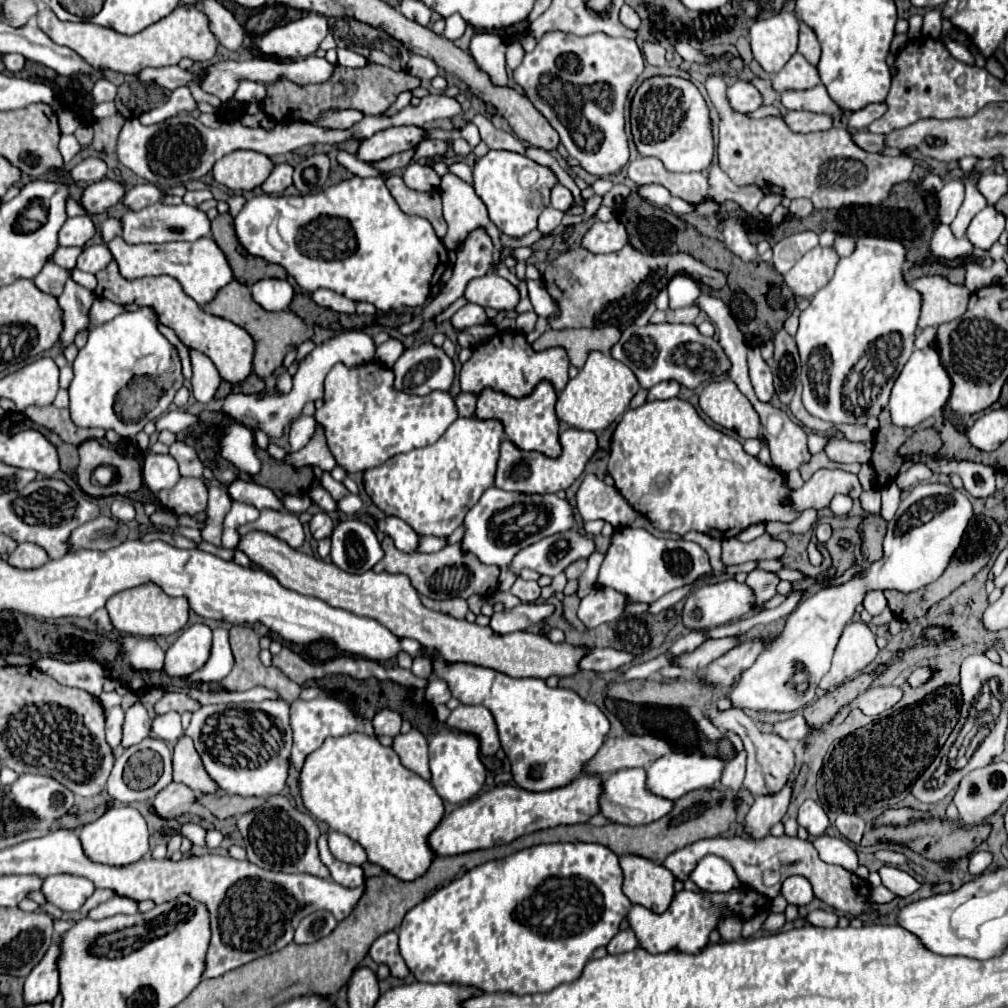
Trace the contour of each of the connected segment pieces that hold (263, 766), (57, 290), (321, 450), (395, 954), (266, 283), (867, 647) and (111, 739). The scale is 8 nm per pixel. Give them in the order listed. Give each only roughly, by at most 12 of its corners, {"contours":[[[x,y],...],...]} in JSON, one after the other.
{"contours":[[[282,700],[212,704],[186,734],[218,790],[280,794]],[[50,262],[34,278],[42,292],[58,298],[68,272]],[[316,424],[312,440],[286,462],[332,470],[336,460],[326,444],[324,428]],[[396,932],[382,934],[368,950],[374,962],[388,964],[398,978],[408,966],[398,950]],[[288,280],[252,284],[252,298],[270,312],[286,310],[294,290]],[[864,622],[840,636],[820,688],[834,688],[862,672],[878,646]],[[110,708],[106,718],[106,740],[120,748],[124,710]]]}

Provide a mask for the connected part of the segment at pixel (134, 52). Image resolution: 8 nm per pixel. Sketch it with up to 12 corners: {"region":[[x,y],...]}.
{"region":[[38,4],[38,26],[88,64],[130,74],[208,62],[218,48],[192,4],[134,36],[62,22]]}

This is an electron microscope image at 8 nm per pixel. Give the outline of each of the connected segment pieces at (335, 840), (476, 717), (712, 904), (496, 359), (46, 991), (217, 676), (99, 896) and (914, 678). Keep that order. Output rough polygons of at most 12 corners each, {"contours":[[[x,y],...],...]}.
{"contours":[[[328,834],[328,846],[346,864],[366,862],[358,842],[340,834]],[[460,704],[446,726],[476,736],[480,752],[500,748],[494,718],[484,706]],[[746,886],[680,890],[666,912],[626,914],[650,954],[698,954],[722,916],[748,920],[772,902]],[[498,330],[472,348],[464,392],[522,398],[548,380],[562,392],[564,348],[534,352],[522,332]],[[56,938],[24,984],[24,1002],[54,1000],[62,938]],[[214,630],[210,660],[190,682],[220,682],[234,666],[228,632]],[[96,890],[80,908],[88,914],[94,906],[110,900],[112,890]],[[918,668],[910,674],[912,686],[924,684],[930,676],[930,668]]]}

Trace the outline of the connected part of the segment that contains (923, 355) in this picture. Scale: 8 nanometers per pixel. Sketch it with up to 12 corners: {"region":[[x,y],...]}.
{"region":[[934,348],[914,350],[890,392],[892,424],[914,428],[946,404]]}

